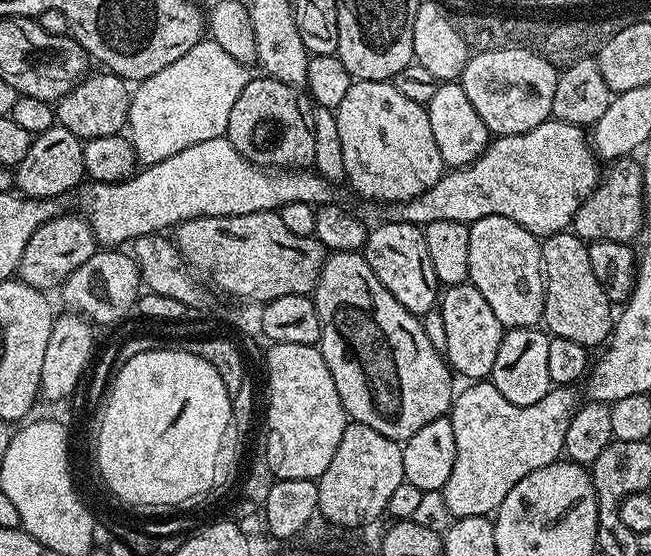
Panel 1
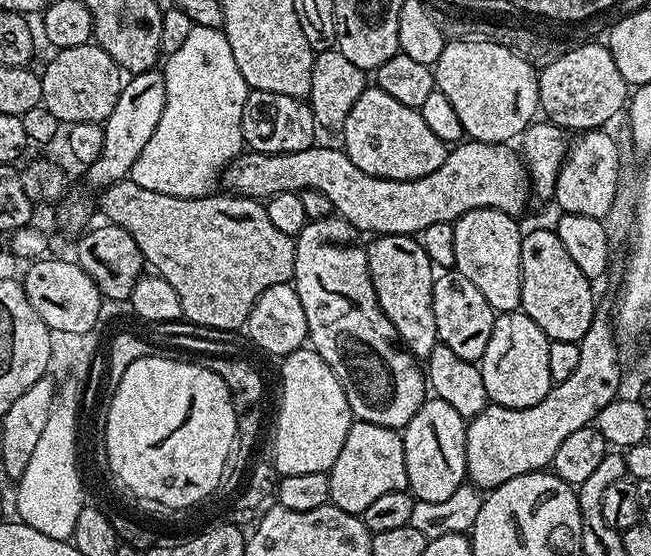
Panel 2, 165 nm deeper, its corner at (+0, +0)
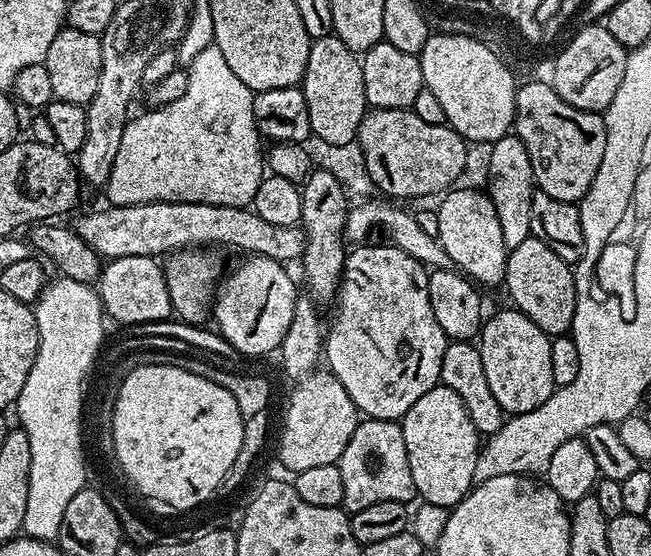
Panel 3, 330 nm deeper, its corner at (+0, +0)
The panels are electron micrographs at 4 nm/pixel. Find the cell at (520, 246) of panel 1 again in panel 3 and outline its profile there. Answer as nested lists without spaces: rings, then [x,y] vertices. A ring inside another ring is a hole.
[[[460,187],[443,193],[441,200],[444,201],[436,208],[439,225],[436,239],[446,254],[450,254],[453,265],[469,280],[480,286],[503,285],[510,249],[506,246],[506,238],[502,236],[498,210],[494,210],[494,202],[488,197],[487,191]]]

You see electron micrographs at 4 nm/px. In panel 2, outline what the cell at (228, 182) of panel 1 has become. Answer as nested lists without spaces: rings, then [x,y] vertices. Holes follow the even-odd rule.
[[[465,139],[463,142],[457,143],[455,147],[449,151],[447,158],[442,162],[442,166],[438,166],[438,170],[434,170],[434,174],[426,174],[422,178],[414,178],[413,180],[391,180],[390,178],[378,178],[374,174],[366,174],[366,170],[358,170],[358,166],[354,166],[354,162],[350,162],[350,158],[348,155],[343,152],[339,147],[336,148],[320,148],[321,146],[313,146],[311,148],[307,148],[306,150],[298,150],[297,152],[274,152],[274,153],[267,153],[267,152],[254,152],[251,150],[245,151],[243,154],[236,157],[235,160],[232,161],[231,164],[228,165],[227,168],[224,170],[224,174],[222,177],[222,184],[225,184],[227,191],[229,193],[238,195],[238,196],[251,196],[253,198],[267,198],[269,196],[273,196],[274,194],[282,194],[283,192],[305,192],[308,188],[310,190],[318,190],[322,194],[326,194],[326,198],[330,198],[330,202],[332,203],[332,207],[334,209],[335,215],[341,216],[343,220],[346,222],[350,222],[351,224],[356,227],[359,232],[362,234],[368,234],[368,232],[372,232],[371,234],[375,234],[376,236],[416,236],[419,233],[422,233],[426,230],[426,226],[434,226],[434,222],[446,222],[447,224],[452,224],[456,221],[458,217],[462,214],[466,214],[470,210],[478,210],[479,208],[493,208],[494,210],[502,210],[506,214],[510,214],[511,216],[515,216],[517,218],[523,217],[524,207],[528,204],[528,196],[530,197],[530,185],[528,183],[528,171],[524,168],[523,159],[517,151],[515,147],[509,146],[508,144],[487,144],[486,142],[482,142],[481,140],[470,140]]]

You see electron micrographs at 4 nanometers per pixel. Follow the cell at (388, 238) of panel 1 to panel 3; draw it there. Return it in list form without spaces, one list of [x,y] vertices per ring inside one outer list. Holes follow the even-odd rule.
[[[365,242],[359,246],[353,247],[351,251],[347,253],[344,263],[344,275],[340,278],[338,303],[335,305],[335,307],[337,306],[336,321],[333,322],[332,328],[330,324],[330,327],[327,329],[323,355],[326,357],[326,364],[328,360],[329,365],[327,364],[327,367],[330,369],[332,375],[338,378],[338,382],[342,382],[342,386],[346,386],[346,394],[350,394],[350,398],[354,402],[357,413],[374,420],[395,420],[400,422],[403,421],[404,416],[410,410],[410,406],[414,406],[414,402],[418,402],[418,398],[422,398],[422,394],[426,394],[432,388],[440,384],[442,354],[450,341],[448,337],[444,335],[442,326],[438,326],[438,318],[434,318],[434,310],[430,310],[430,294],[428,293],[429,269],[425,267],[425,265],[419,264],[414,258],[410,258],[410,254],[393,248],[391,243],[372,243],[376,242]]]

